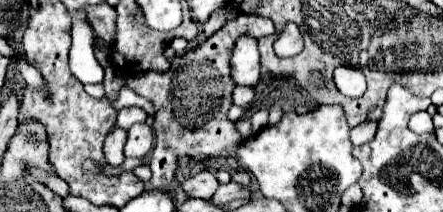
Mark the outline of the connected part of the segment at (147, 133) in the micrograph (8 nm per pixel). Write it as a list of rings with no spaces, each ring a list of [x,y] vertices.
[[[146,122],[134,124],[128,130],[128,142],[126,142],[124,154],[128,158],[142,158],[148,154],[150,146],[154,146],[154,130]]]

